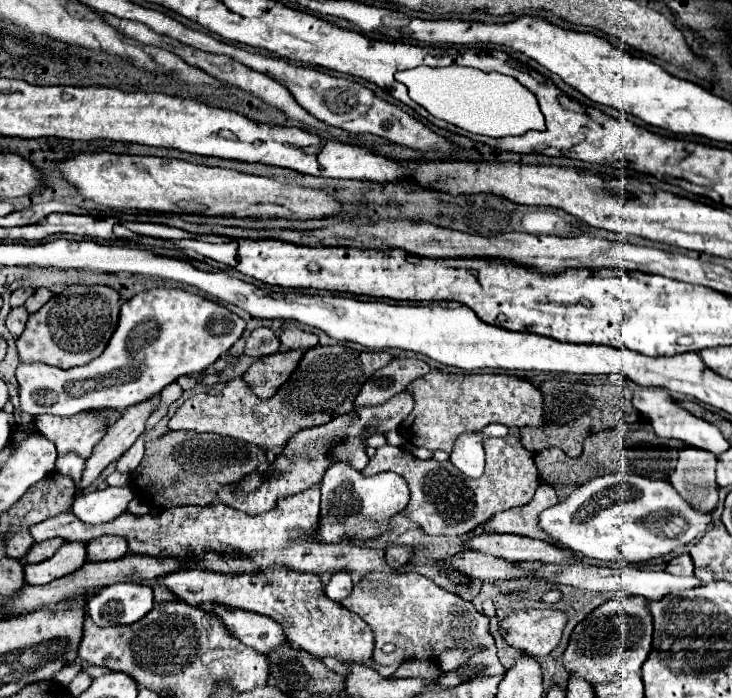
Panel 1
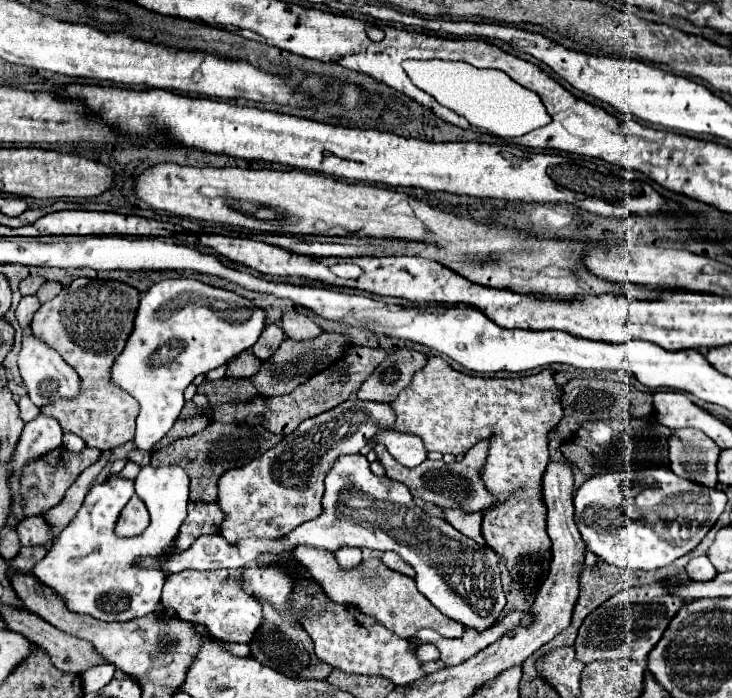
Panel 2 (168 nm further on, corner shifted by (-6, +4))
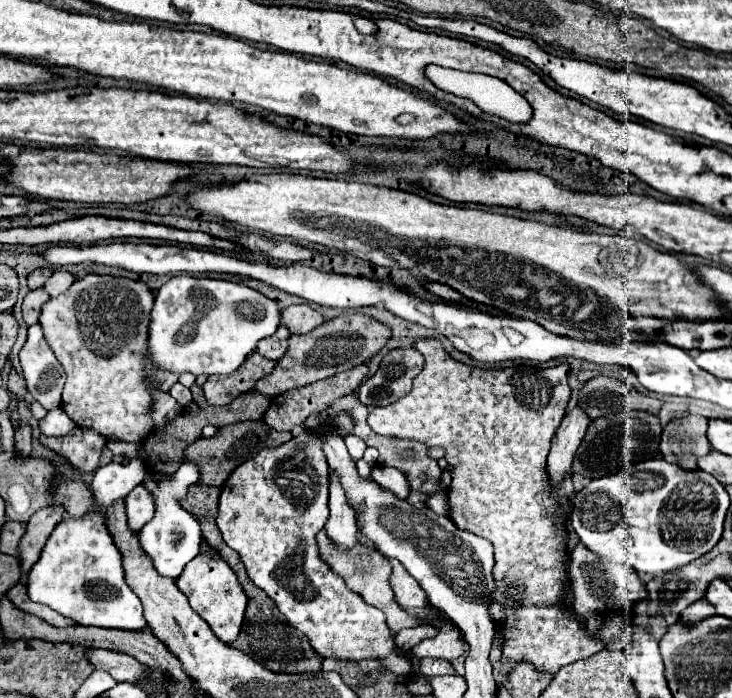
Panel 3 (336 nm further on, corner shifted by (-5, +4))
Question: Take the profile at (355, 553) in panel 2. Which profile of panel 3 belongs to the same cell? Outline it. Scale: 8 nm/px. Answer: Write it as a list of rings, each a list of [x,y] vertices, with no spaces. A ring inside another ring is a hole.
[[[331,470],[329,472],[329,520],[325,524],[327,534],[339,548],[347,548],[351,544],[357,544],[357,520],[355,510],[351,508],[345,490],[339,482],[339,476]]]

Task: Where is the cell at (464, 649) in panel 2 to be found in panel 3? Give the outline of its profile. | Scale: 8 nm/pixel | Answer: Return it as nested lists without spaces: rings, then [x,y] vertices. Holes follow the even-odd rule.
[[[415,626],[415,628],[407,628],[407,630],[399,632],[399,634],[395,634],[395,644],[397,644],[399,648],[409,650],[409,648],[413,648],[417,642],[421,642],[421,640],[425,640],[425,638],[431,638],[431,636],[435,636],[435,634],[437,634],[437,630],[431,628],[431,626]]]

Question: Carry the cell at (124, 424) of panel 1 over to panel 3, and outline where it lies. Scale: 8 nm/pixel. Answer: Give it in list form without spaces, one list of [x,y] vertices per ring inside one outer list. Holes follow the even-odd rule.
[[[43,508],[39,512],[35,512],[35,516],[31,516],[31,520],[27,522],[25,534],[19,542],[19,562],[21,562],[21,584],[25,584],[27,572],[31,570],[31,566],[37,562],[43,544],[47,542],[49,534],[53,532],[53,528],[61,522],[63,516],[63,508]]]

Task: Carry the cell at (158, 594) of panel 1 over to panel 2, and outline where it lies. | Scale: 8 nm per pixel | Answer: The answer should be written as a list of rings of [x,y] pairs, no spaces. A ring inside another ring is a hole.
[[[184,570],[178,574],[168,574],[162,590],[162,606],[174,610],[180,618],[190,620],[194,624],[202,624],[208,628],[208,632],[226,642],[250,642],[256,634],[256,630],[262,626],[264,614],[262,604],[244,592],[240,586],[226,584],[226,578],[232,572],[216,570],[216,572],[196,572],[196,570]]]

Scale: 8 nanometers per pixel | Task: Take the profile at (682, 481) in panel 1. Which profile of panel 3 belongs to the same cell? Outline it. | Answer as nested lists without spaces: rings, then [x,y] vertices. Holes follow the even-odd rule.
[[[689,414],[689,416],[681,418],[681,420],[669,422],[663,428],[663,436],[661,436],[661,454],[663,454],[663,458],[667,458],[669,462],[679,464],[683,468],[687,468],[693,460],[697,464],[697,458],[703,456],[703,454],[707,454],[711,450],[705,432],[707,432],[707,418],[703,418],[703,416]]]

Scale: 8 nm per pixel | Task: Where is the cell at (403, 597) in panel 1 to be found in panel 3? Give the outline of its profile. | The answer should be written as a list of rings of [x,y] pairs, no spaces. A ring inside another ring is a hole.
[[[321,530],[317,534],[317,542],[319,542],[319,554],[321,558],[333,568],[335,574],[343,576],[343,580],[347,582],[347,586],[361,594],[361,598],[375,606],[375,608],[381,608],[381,612],[387,616],[387,626],[393,634],[397,634],[399,630],[403,628],[411,628],[411,626],[421,626],[423,622],[407,616],[407,612],[403,612],[399,608],[399,604],[395,604],[395,598],[393,598],[393,592],[391,592],[391,586],[389,586],[389,576],[391,576],[391,562],[389,558],[385,558],[373,544],[355,544],[353,548],[345,548],[345,550],[339,550],[331,538],[327,536],[325,530]]]

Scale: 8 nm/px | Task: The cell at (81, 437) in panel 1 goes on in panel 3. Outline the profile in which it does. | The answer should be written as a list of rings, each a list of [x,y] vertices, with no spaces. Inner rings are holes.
[[[87,274],[77,278],[75,284],[57,298],[51,298],[41,312],[41,326],[45,330],[45,338],[51,344],[55,356],[65,366],[67,382],[63,388],[63,410],[75,420],[77,426],[91,428],[101,436],[115,434],[123,442],[139,442],[147,432],[153,430],[151,418],[151,390],[149,384],[155,384],[159,390],[169,392],[177,382],[177,374],[165,372],[157,368],[149,360],[147,338],[149,338],[149,322],[153,310],[155,296],[145,282],[117,278],[117,276],[99,276]]]

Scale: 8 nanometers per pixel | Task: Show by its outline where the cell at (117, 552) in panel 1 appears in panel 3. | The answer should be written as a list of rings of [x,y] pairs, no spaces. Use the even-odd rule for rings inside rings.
[[[139,484],[135,486],[129,496],[125,498],[125,506],[127,506],[127,520],[129,520],[129,526],[139,532],[155,514],[155,502],[153,502],[153,496],[151,492]]]

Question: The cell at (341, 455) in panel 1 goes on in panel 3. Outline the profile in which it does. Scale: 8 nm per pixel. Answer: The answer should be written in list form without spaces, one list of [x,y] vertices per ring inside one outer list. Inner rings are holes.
[[[375,466],[373,468],[373,480],[389,490],[395,498],[399,500],[407,500],[409,494],[411,494],[411,488],[409,488],[409,482],[407,478],[403,476],[403,472],[395,470],[395,468],[387,468],[387,466]]]

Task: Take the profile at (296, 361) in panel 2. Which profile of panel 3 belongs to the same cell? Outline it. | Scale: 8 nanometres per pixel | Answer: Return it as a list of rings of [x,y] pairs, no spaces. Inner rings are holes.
[[[341,314],[333,320],[327,320],[319,328],[311,330],[309,334],[293,334],[289,340],[287,354],[277,362],[275,370],[259,380],[257,392],[267,394],[269,398],[277,396],[279,392],[299,388],[323,378],[329,378],[337,372],[351,370],[359,364],[365,364],[369,358],[373,358],[391,338],[391,328],[373,316],[367,314]]]

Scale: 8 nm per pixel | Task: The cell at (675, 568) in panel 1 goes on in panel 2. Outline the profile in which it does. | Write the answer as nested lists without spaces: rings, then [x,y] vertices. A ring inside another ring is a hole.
[[[698,556],[698,558],[692,558],[686,566],[686,574],[692,578],[692,580],[710,580],[716,576],[716,568],[712,568],[710,560],[704,558],[704,556]]]

